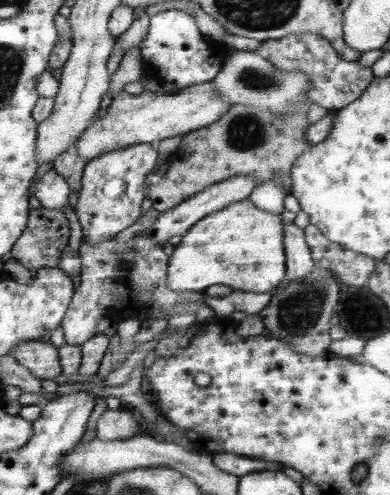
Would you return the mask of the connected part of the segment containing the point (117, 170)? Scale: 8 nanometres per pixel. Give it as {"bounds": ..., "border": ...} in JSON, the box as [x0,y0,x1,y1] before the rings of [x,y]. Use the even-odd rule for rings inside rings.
{"bounds":[74,144,157,245],"border":[[[152,144],[128,145],[128,148],[112,150],[102,156],[96,157],[96,160],[87,163],[82,182],[82,192],[77,199],[74,208],[78,215],[78,221],[82,227],[82,235],[92,245],[100,241],[113,239],[114,235],[128,225],[132,225],[140,217],[140,203],[144,199],[144,179],[152,171],[154,161],[157,161],[156,151],[152,149]],[[108,179],[120,179],[123,181],[126,189],[122,195],[115,199],[109,199],[102,193],[102,187]]]}

